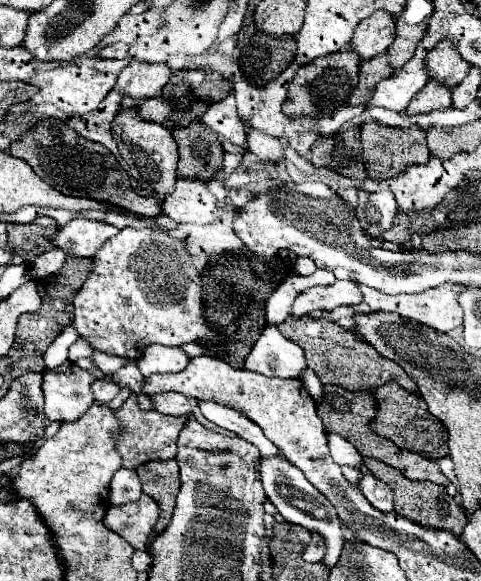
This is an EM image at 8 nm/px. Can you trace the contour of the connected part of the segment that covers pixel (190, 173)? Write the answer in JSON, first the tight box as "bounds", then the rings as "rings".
{"bounds":[173,120,223,180],"rings":[[[193,120],[189,126],[173,128],[173,138],[179,146],[179,172],[185,178],[201,178],[209,180],[221,170],[223,164],[223,146],[217,140],[217,134],[211,128],[205,128],[201,120]]]}

